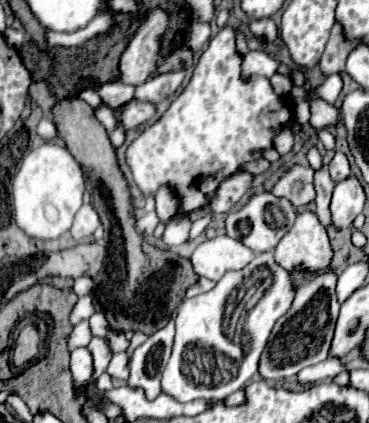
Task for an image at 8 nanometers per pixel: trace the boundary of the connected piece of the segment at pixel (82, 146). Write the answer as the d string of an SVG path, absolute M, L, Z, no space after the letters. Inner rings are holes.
M74 96L56 102L52 114L58 136L84 170L86 188L92 194L92 206L98 210L108 234L106 260L102 270L96 274L96 286L92 290L94 304L106 314L112 330L142 330L152 334L166 324L172 310L182 302L184 292L198 280L198 276L194 274L190 260L144 244L142 234L136 232L134 218L130 216L132 204L126 180L118 170L108 132L94 118L92 108L82 98Z

